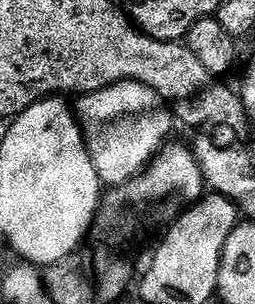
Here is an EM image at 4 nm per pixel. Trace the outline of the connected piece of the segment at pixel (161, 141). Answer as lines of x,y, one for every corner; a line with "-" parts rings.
124,80
118,84
107,86
98,92
82,95
75,112
83,125
85,145
89,151
91,162
95,166
95,174
100,178
102,185
120,186
128,184
148,166
149,161
165,147
170,139
169,131
175,125
175,117
168,107
163,106
163,101
147,86
134,80

